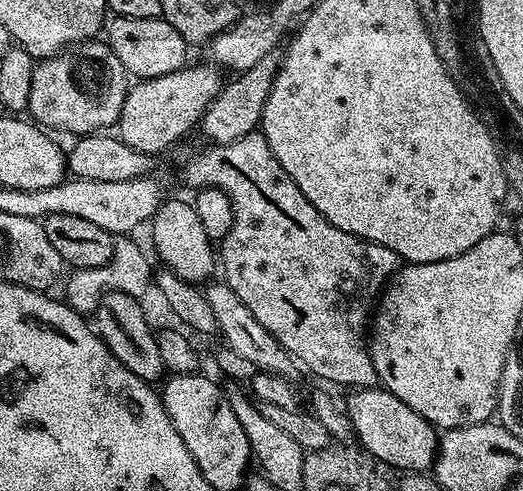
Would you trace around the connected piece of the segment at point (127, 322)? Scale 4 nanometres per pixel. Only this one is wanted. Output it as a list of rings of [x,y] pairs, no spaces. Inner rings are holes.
[[[109,290],[100,299],[100,307],[96,309],[94,329],[110,348],[112,355],[130,372],[134,372],[134,376],[149,384],[156,384],[156,381],[159,383],[165,377],[166,371],[162,364],[162,355],[158,352],[157,331],[152,330],[140,305],[142,302],[139,298],[124,294],[120,290]]]

